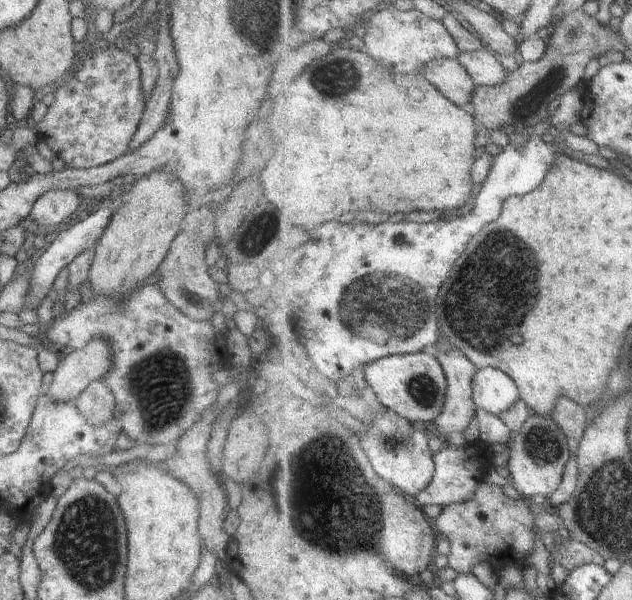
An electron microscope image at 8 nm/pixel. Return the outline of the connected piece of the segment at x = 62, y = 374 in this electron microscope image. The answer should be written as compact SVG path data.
M92 339L84 347L78 350L65 350L58 362L58 367L53 373L52 383L44 388L45 395L50 397L50 401L74 401L89 383L94 380L103 380L112 369L112 351L106 339Z

